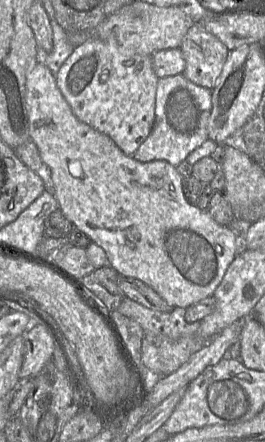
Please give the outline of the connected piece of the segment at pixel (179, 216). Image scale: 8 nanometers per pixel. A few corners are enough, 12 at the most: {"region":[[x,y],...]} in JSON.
{"region":[[27,75],[59,210],[172,307],[213,296],[238,234]]}

